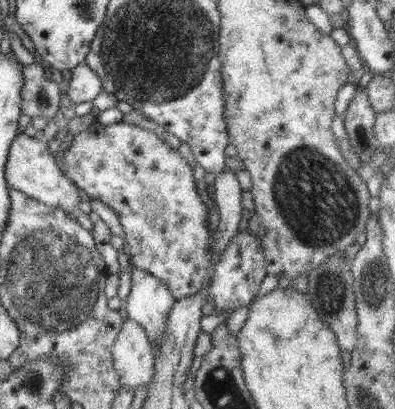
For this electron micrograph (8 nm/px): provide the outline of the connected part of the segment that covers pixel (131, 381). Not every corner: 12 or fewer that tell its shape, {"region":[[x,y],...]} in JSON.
{"region":[[128,319],[112,348],[122,388],[137,390],[155,372],[153,345]]}

